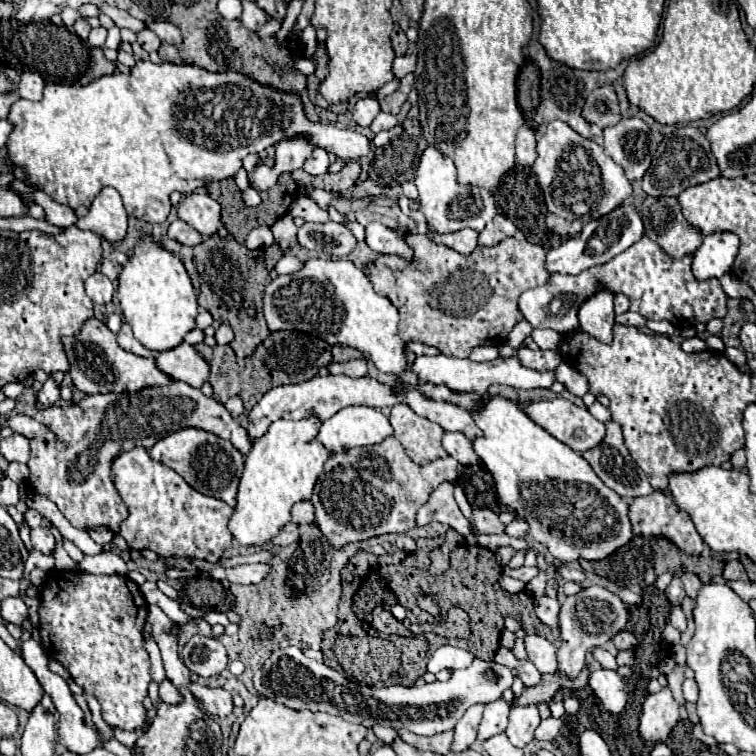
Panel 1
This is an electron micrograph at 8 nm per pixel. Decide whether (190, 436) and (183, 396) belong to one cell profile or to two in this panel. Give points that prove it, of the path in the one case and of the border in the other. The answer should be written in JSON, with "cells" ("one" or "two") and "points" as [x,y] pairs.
{"cells":"two","points":[[148,450],[159,439],[163,439],[163,437],[179,431],[179,429],[198,427],[218,435],[221,439],[230,441],[246,456]]}

